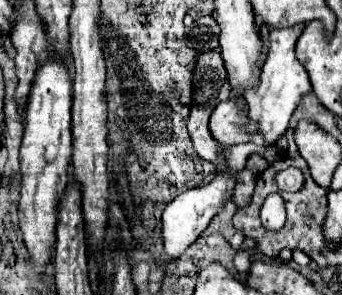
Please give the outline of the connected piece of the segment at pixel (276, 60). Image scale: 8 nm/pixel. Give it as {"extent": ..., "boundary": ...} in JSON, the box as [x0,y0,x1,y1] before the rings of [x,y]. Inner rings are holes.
{"extent":[247,24,311,146],"boundary":[[[297,24],[283,30],[271,30],[269,32],[269,56],[261,70],[257,88],[247,92],[247,104],[249,104],[249,116],[257,122],[257,132],[265,138],[265,146],[275,146],[277,140],[285,134],[289,118],[299,104],[299,100],[311,92],[309,76],[303,68],[303,64],[295,58],[295,44],[303,32],[305,24]]]}

